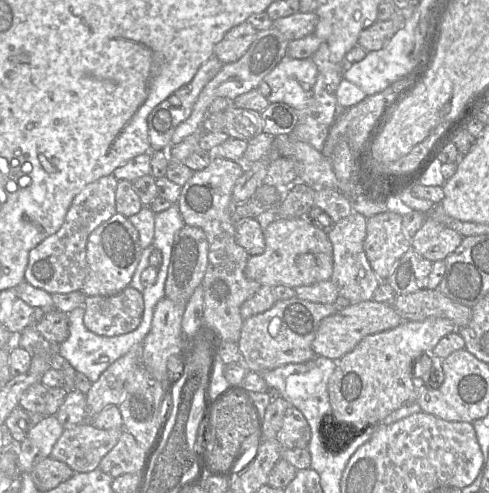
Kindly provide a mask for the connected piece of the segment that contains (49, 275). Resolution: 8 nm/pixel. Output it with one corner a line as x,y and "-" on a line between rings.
113,174
86,185
73,199
60,229
32,248
25,270
25,281
50,294
81,291
88,275
87,241
101,223
116,213
115,194
119,180

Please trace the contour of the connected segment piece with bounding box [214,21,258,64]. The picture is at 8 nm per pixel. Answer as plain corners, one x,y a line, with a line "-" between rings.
248,21
234,26
214,46
214,56
223,64
239,60
254,41
257,32

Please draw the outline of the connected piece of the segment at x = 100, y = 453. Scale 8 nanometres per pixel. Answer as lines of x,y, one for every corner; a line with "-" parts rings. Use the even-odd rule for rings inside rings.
84,422
63,431
50,457
65,463
74,473
91,472
117,444
123,431
124,428
99,429

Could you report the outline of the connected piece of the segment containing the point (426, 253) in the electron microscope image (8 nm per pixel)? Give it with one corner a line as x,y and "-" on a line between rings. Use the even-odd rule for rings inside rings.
426,219
411,240
412,247
431,262
445,260
461,244
463,236
440,223

